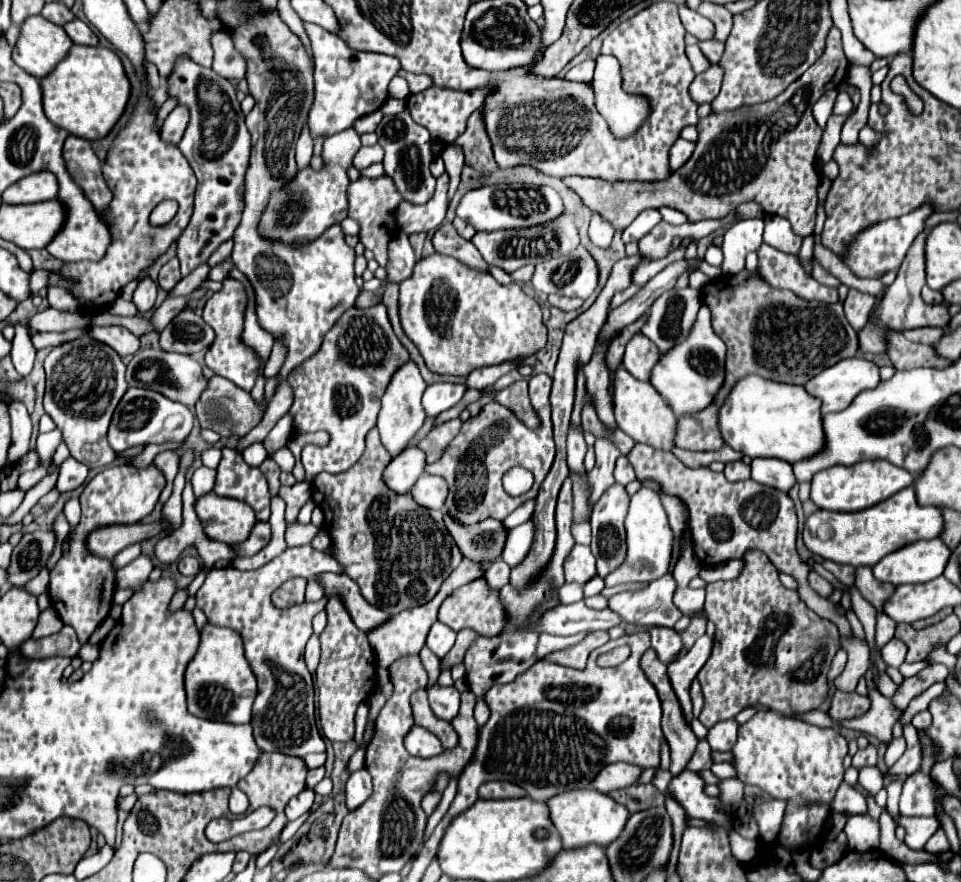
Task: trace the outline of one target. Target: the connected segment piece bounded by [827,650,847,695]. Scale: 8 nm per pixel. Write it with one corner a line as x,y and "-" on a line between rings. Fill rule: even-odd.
839,650
832,660
830,670
827,675
829,684
829,695
835,693
836,689
835,686
833,685
833,681
842,673
846,663
847,663
847,653
845,651

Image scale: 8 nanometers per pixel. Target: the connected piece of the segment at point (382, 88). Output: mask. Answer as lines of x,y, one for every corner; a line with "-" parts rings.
303,21
303,27
309,35
315,59
315,101
309,111
309,131
313,139
325,139
349,129
359,117
379,109
387,99
387,85
401,65
389,55
355,51
337,33
331,33
315,23

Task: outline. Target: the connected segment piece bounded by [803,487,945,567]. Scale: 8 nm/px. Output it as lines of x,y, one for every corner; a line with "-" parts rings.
907,487
893,497
877,503
875,507
855,511
855,513
833,513
833,511
817,511
805,521
803,541
815,555
823,559
831,559
847,565
869,565
873,567
885,555
899,551
905,545
937,539
945,529
943,513
937,507
921,507
915,497
915,489

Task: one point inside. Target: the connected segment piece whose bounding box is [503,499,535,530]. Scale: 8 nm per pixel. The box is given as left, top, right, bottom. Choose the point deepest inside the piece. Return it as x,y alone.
523,513

